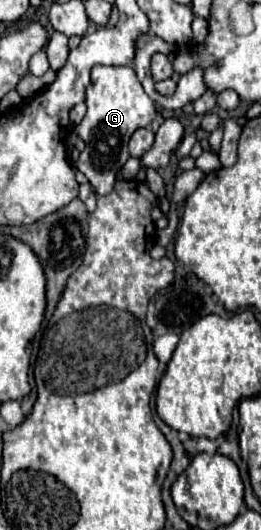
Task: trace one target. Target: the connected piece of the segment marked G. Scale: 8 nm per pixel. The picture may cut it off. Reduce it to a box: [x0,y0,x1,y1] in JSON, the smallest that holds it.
[76,66,156,196]

